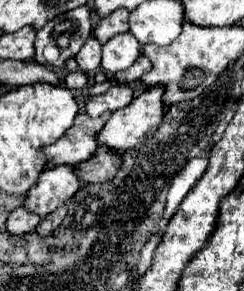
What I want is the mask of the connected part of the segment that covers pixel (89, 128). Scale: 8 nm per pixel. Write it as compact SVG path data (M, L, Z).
M109 112L99 118L79 114L75 124L53 146L43 148L43 154L47 156L47 168L77 166L79 162L89 160L97 150L95 136L105 126L109 116Z

